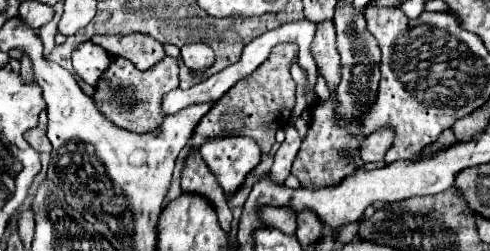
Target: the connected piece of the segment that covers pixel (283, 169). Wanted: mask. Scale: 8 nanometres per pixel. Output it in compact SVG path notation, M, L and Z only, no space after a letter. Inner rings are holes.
M292 124L284 126L284 134L286 134L286 140L280 144L280 148L278 148L276 156L274 156L272 170L270 170L272 172L270 176L280 184L284 184L286 176L290 174L290 166L292 166L292 162L296 158L296 150L300 150L300 142L302 142L298 130Z

